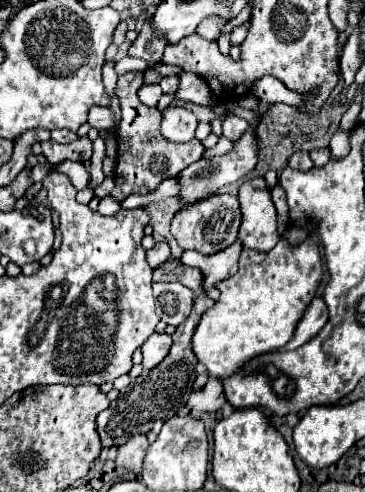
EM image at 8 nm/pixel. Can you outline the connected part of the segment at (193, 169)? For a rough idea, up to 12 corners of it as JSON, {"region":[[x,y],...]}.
{"region":[[255,125],[233,151],[177,175],[183,205],[245,177],[257,163]]}

